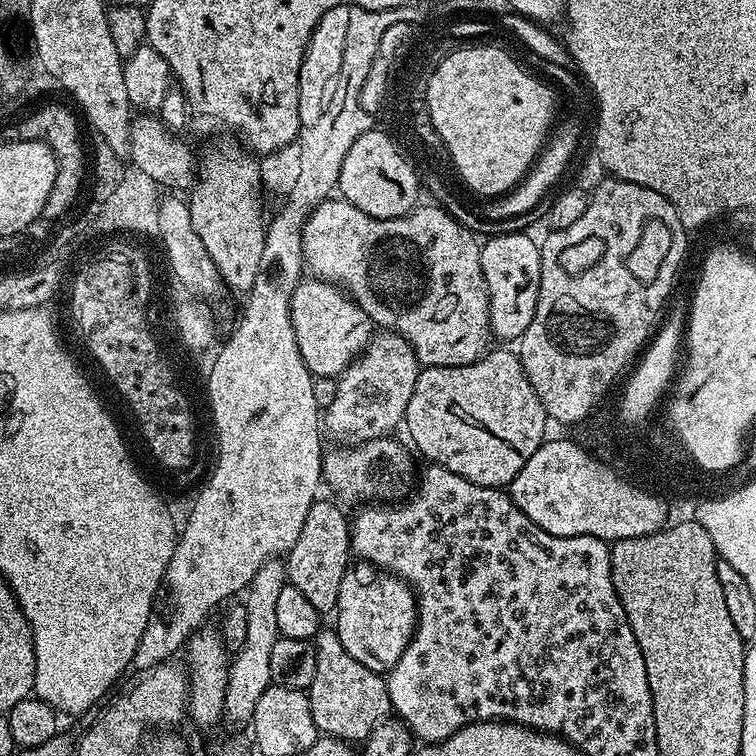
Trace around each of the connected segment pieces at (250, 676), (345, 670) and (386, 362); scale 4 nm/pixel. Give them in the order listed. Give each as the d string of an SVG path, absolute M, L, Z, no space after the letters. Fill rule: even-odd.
M273 558L263 564L258 574L254 574L242 593L242 603L246 610L246 642L242 644L242 650L234 654L228 670L228 689L224 703L224 720L227 723L247 725L254 714L254 706L258 706L258 698L262 698L262 694L272 684L270 653L274 642L280 637L276 603L285 583L285 565Z
M321 627L314 637L314 643L318 667L314 682L306 691L317 733L349 742L367 740L374 726L389 719L392 712L387 679L381 673L362 666L358 658L350 658L346 646L342 646L338 634L331 627Z
M380 330L368 341L360 357L335 381L336 393L332 396L328 408L322 412L322 428L336 439L335 443L340 446L364 444L367 440L376 440L379 436L395 433L395 428L401 427L406 406L410 406L410 394L414 394L414 382L418 378L422 365L416 360L414 350L396 332Z

